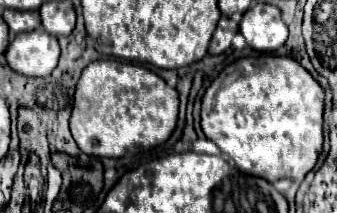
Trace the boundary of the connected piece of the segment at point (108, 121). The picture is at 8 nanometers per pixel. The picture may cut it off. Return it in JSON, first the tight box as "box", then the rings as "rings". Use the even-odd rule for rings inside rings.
{"box":[70,60,178,158],"rings":[[[120,60],[90,62],[76,84],[70,132],[78,148],[96,158],[120,158],[164,142],[178,118],[178,92],[144,66]]]}

